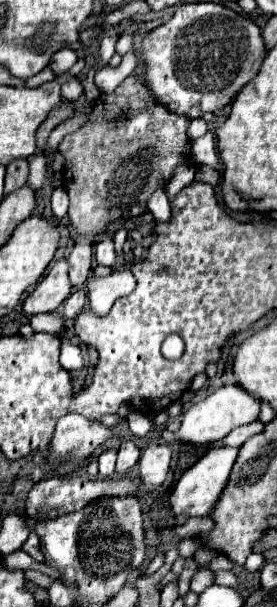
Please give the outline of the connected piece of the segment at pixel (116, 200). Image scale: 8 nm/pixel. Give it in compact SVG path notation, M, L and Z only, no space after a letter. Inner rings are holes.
M131 74L127 80L123 80L117 86L115 92L101 94L93 102L93 110L87 116L85 124L61 140L59 154L65 158L63 188L69 194L69 214L67 216L69 216L71 228L75 230L75 238L73 238L75 244L73 244L71 256L69 256L69 266L71 266L69 276L71 276L71 284L73 284L73 296L75 294L83 296L83 292L85 292L85 284L87 284L87 278L91 274L93 246L101 238L101 234L109 232L109 228L115 224L121 226L129 218L143 216L147 212L147 202L155 194L155 190L165 186L173 178L175 168L191 156L193 140L189 138L187 128L189 128L189 118L167 112L161 104L157 104L153 100L153 96L143 86L143 82ZM121 106L131 108L127 114L127 120L123 124L119 124L117 128L107 126L105 122L111 120L121 110Z

